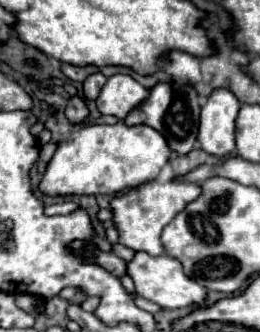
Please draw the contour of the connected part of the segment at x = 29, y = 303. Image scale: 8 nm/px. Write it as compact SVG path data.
M18 295L16 297L16 305L28 313L34 313L36 315L36 307L42 303L42 299L34 297L34 295Z

